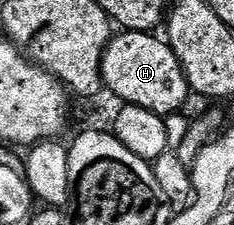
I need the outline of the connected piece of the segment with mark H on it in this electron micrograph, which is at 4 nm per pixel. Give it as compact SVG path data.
M120 31L112 35L103 51L103 83L106 91L120 96L123 104L136 104L153 110L159 116L178 113L189 91L187 76L181 62L166 39L151 32Z

